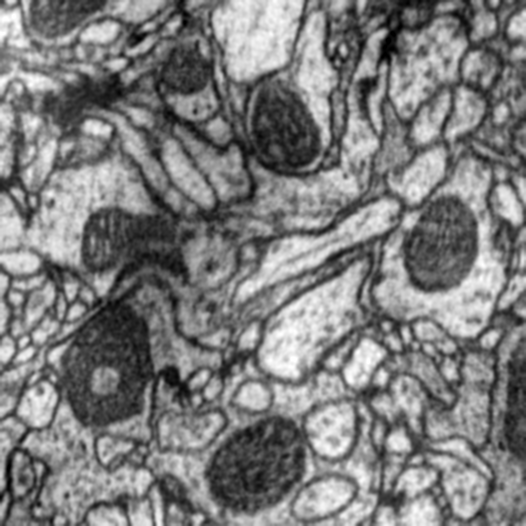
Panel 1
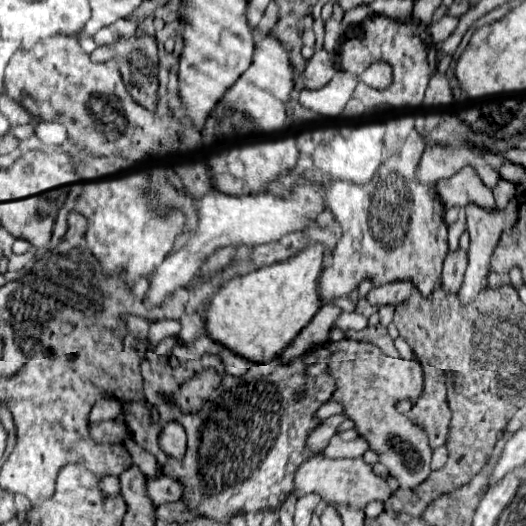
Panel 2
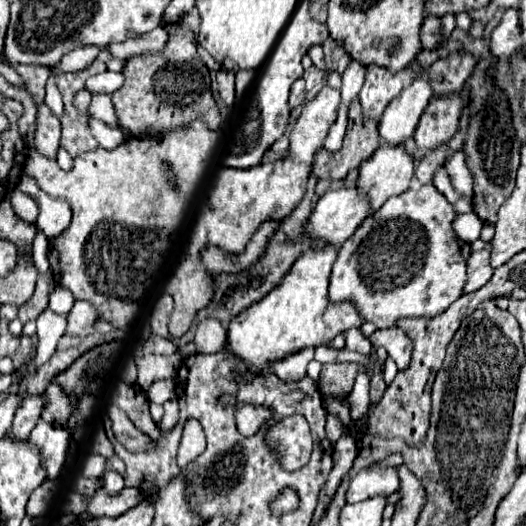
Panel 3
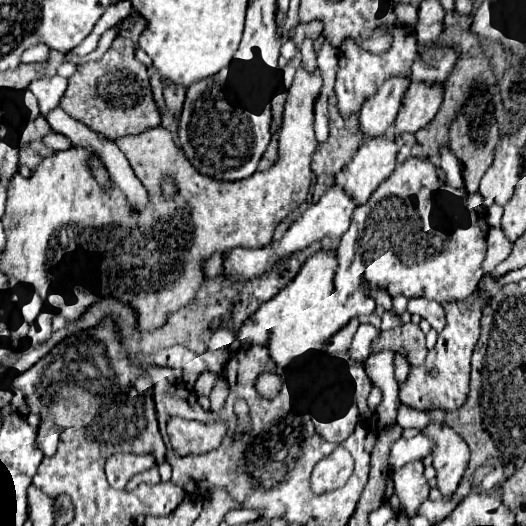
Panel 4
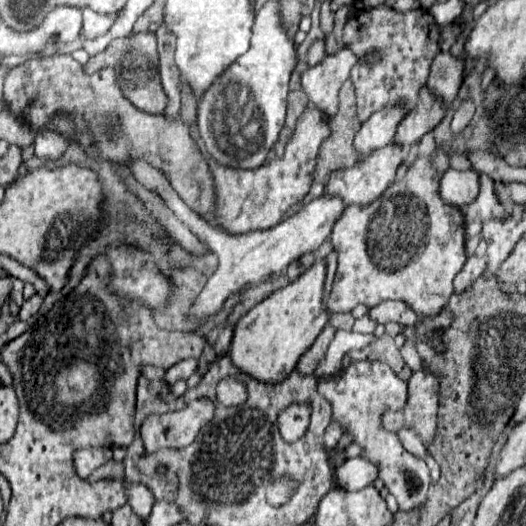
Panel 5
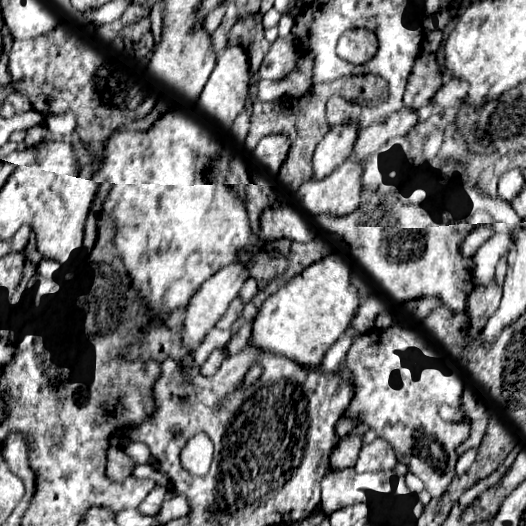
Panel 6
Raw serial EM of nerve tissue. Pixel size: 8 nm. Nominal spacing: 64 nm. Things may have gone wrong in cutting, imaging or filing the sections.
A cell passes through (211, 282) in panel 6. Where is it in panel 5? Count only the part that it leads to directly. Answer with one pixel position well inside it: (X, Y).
(246, 259)

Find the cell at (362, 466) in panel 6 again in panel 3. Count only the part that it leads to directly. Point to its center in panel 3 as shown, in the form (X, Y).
(367, 484)

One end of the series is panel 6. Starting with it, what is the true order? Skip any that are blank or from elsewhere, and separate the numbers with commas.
6, 2, 5, 1, 4, 3

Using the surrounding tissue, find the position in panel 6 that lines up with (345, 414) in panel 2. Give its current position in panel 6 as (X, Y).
(377, 420)

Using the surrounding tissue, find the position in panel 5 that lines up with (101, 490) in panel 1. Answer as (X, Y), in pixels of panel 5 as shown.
(77, 506)

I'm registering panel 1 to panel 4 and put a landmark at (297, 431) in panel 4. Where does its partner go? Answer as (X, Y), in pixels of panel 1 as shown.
(289, 446)

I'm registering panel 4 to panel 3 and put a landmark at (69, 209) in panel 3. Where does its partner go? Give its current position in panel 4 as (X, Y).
(31, 213)

